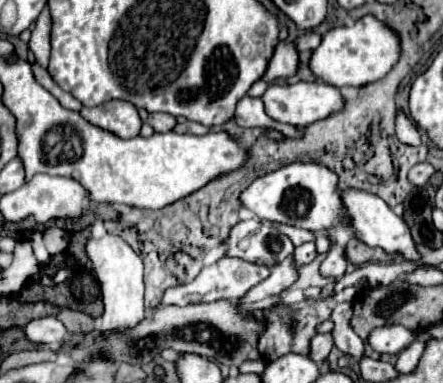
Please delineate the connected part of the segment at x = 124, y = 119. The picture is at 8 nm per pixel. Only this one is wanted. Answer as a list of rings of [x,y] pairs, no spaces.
[[[120,99],[108,101],[108,103],[92,107],[92,109],[82,107],[80,115],[88,123],[92,123],[104,131],[110,131],[120,139],[136,137],[142,127],[142,121],[138,117],[138,109],[132,103],[120,101]]]

